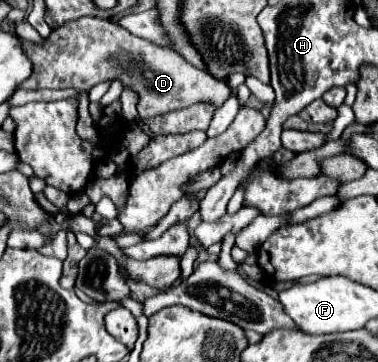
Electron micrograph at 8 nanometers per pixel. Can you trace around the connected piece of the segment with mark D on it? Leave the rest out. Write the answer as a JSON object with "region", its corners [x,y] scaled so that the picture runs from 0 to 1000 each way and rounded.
{"region":[[[214,50],[140,83],[108,127],[61,110],[61,133],[87,171],[87,204],[56,232],[56,243],[198,243],[235,254],[267,221],[315,215],[325,221],[325,238],[352,238],[368,254],[362,298],[373,331],[452,304],[479,304],[521,282],[585,298],[611,265],[611,249],[595,227],[516,188],[479,149],[394,110],[373,110],[294,55]]]}

